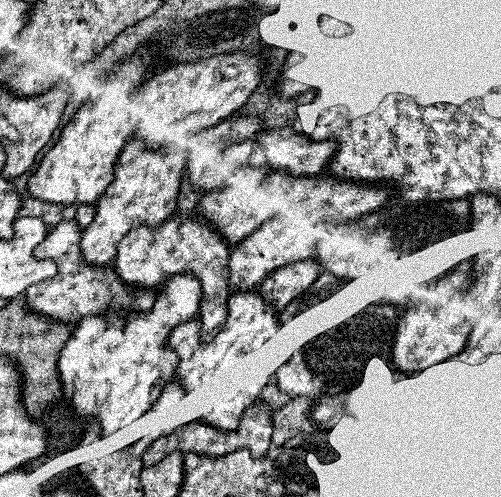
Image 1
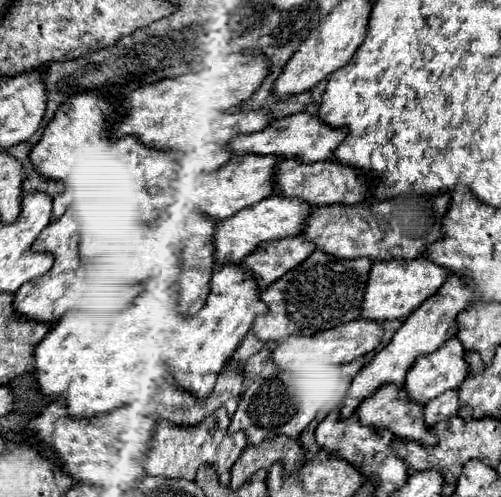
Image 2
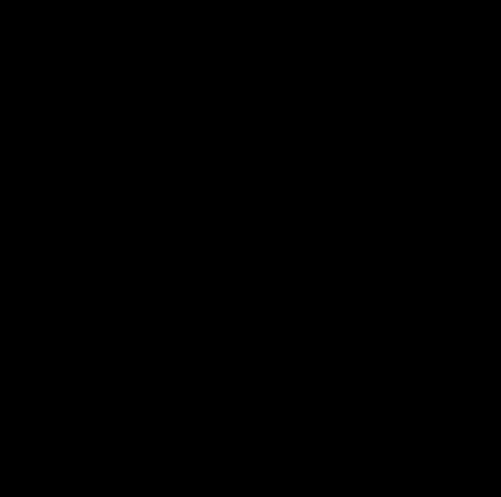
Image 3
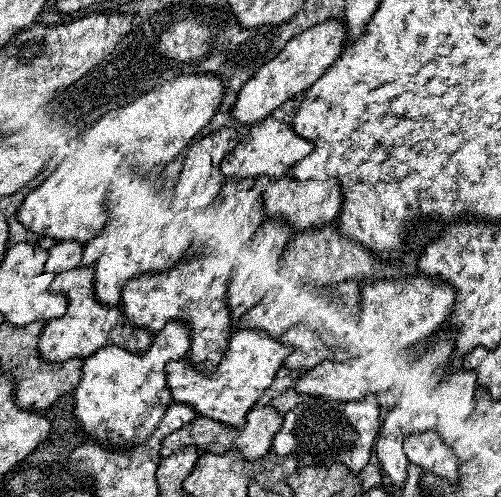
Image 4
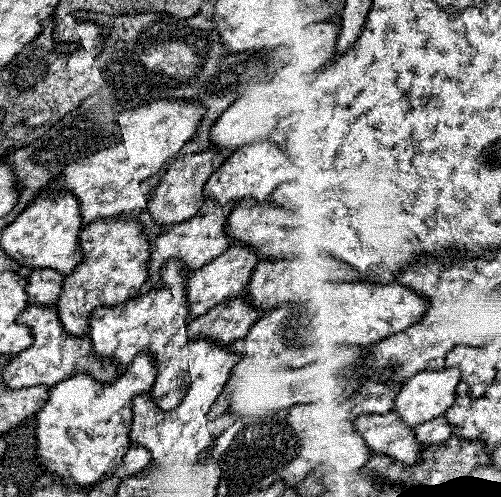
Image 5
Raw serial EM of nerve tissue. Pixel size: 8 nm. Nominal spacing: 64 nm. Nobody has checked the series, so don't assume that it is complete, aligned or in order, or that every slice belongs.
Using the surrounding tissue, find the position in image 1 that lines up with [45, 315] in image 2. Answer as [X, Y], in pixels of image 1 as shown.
[54, 326]

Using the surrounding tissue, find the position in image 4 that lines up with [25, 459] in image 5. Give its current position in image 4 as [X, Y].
[57, 440]

